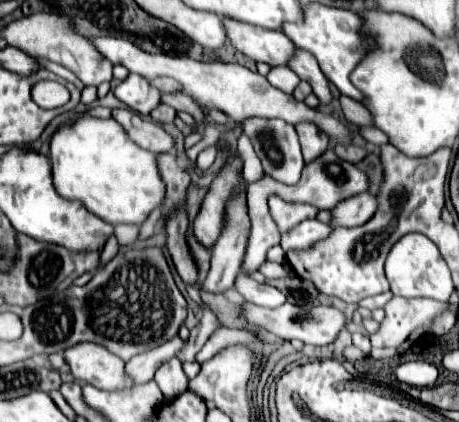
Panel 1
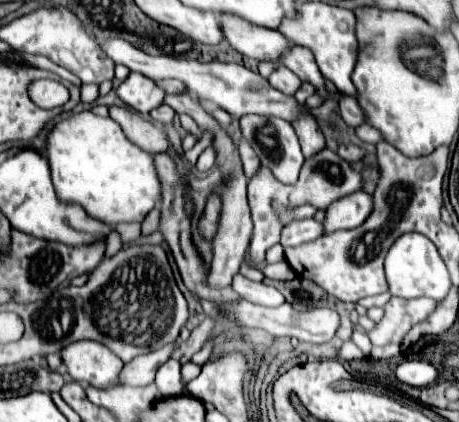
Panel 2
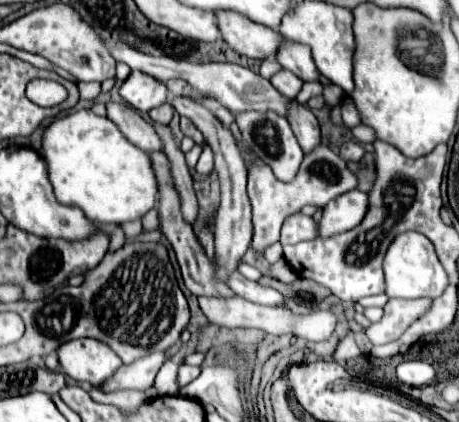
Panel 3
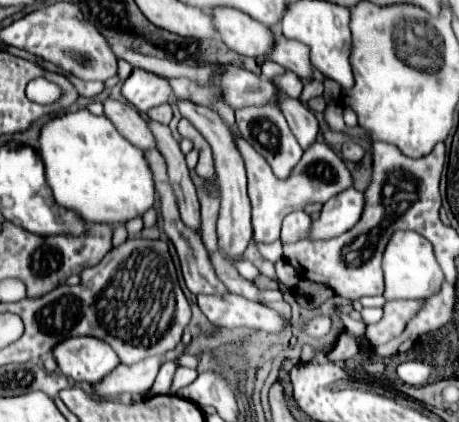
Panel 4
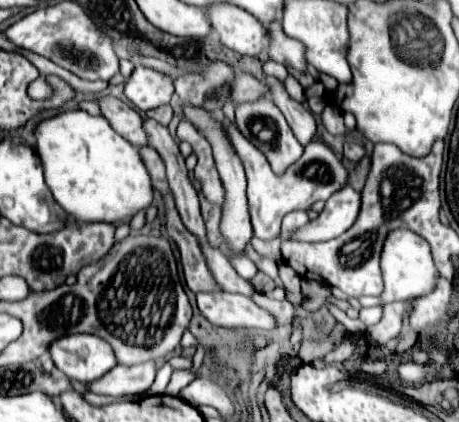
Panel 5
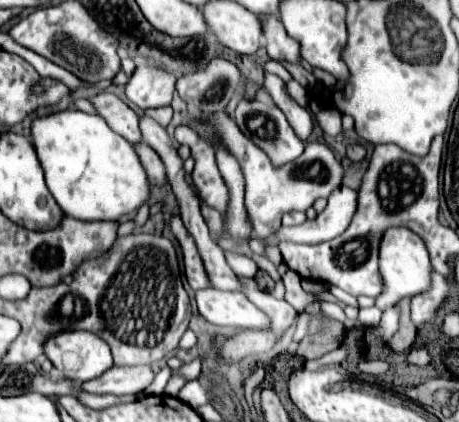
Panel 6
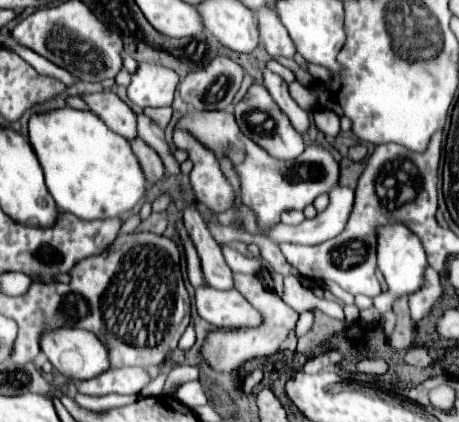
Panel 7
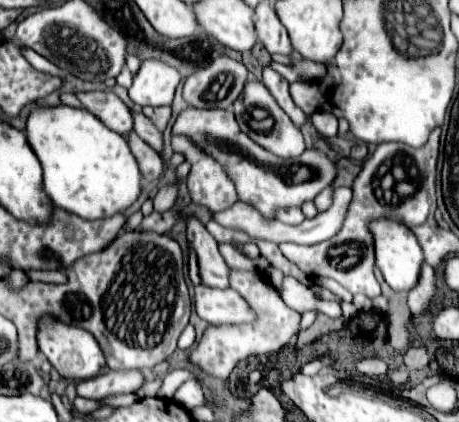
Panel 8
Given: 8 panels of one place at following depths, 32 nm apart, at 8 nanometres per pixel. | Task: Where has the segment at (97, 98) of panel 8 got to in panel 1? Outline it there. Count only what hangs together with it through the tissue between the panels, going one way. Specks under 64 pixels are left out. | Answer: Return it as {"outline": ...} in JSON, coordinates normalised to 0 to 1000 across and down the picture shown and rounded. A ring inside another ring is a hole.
{"outline":[[[248,256],[244,280],[261,299],[270,299],[283,332],[296,336],[305,351],[318,351],[336,365],[353,365],[353,360],[366,360],[379,351],[375,322],[357,303],[349,303],[349,294],[309,284],[305,270],[283,265],[279,256]]]}

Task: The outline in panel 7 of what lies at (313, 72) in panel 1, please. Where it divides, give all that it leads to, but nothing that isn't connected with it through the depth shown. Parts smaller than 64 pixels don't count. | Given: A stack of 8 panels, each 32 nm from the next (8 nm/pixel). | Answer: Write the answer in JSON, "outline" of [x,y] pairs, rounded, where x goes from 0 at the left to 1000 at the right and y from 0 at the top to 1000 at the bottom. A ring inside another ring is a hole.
{"outline":[[[566,19],[566,28],[558,28],[558,52],[566,66],[566,95],[593,137],[597,133],[636,137],[645,128],[641,100],[632,95],[632,85],[627,85],[619,57],[610,52],[601,24]]]}

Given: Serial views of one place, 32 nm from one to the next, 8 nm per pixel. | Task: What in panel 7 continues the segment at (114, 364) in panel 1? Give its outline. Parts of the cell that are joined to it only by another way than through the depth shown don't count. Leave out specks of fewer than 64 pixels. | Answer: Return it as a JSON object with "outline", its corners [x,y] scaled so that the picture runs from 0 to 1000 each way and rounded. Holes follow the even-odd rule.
{"outline":[[[122,777],[122,782],[96,782],[87,796],[87,825],[113,858],[113,867],[153,900],[196,900],[218,891],[240,872],[235,863],[235,829],[231,820],[192,782],[174,777]]]}

